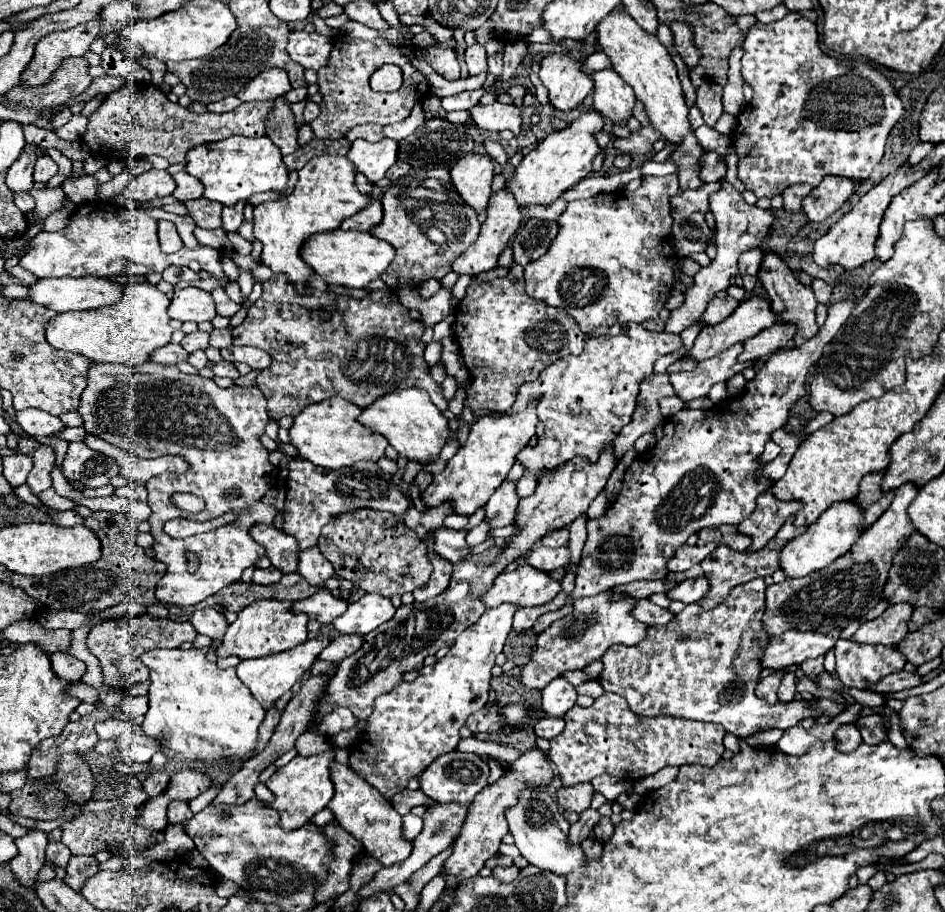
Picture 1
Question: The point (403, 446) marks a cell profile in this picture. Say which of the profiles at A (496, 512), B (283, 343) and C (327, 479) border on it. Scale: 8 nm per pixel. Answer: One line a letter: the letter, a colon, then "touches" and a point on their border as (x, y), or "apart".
A: apart
B: touches (406, 388)
C: apart

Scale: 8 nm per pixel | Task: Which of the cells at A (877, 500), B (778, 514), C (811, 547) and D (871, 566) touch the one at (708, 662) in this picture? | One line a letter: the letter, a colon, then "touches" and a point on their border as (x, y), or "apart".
A: apart
B: apart
C: apart
D: touches (763, 614)

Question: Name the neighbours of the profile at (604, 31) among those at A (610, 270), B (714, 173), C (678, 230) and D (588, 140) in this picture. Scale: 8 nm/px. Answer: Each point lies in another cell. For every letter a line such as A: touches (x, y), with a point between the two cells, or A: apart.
A: touches (678, 182)
B: touches (700, 168)
C: touches (692, 189)
D: apart

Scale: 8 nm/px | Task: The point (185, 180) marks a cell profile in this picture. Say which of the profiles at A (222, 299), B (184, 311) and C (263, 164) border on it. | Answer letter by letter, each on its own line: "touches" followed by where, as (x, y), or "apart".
A: apart
B: apart
C: touches (197, 178)

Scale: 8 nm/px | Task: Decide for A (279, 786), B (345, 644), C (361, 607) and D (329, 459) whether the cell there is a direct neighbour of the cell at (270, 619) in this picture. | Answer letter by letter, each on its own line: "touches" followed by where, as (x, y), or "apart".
A: apart
B: apart
C: apart
D: apart

